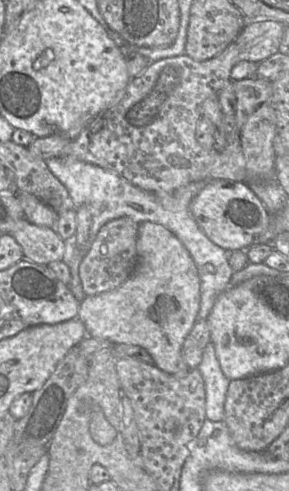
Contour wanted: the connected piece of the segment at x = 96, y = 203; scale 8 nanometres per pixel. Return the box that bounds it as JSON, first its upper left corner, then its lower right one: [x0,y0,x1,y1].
[44,156,234,320]

